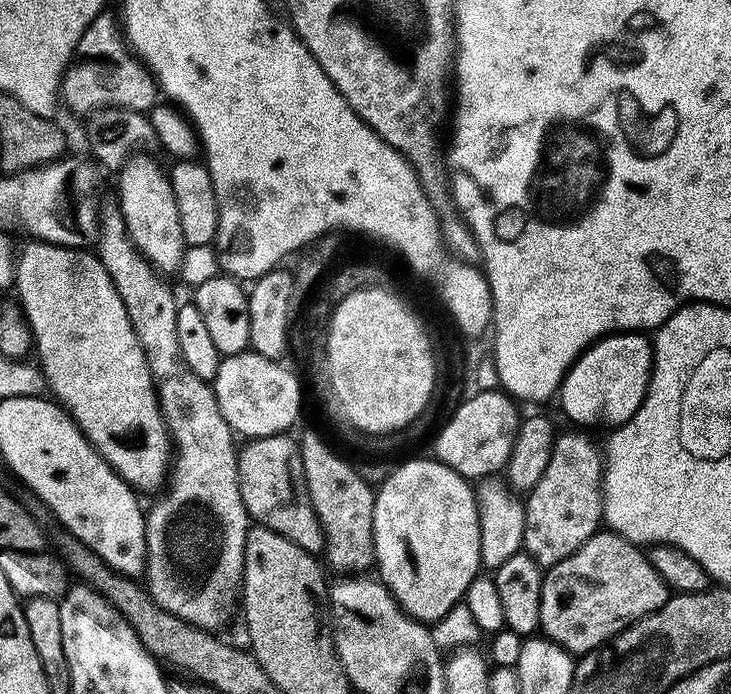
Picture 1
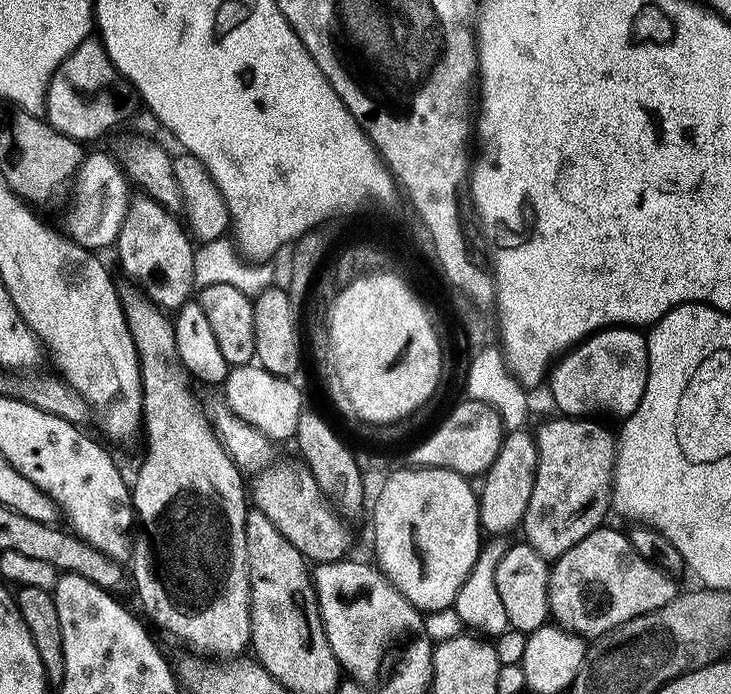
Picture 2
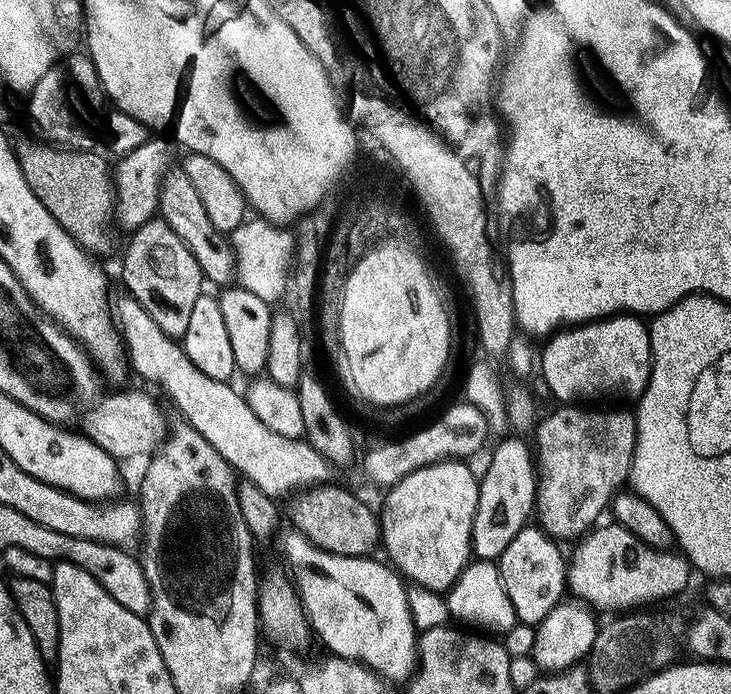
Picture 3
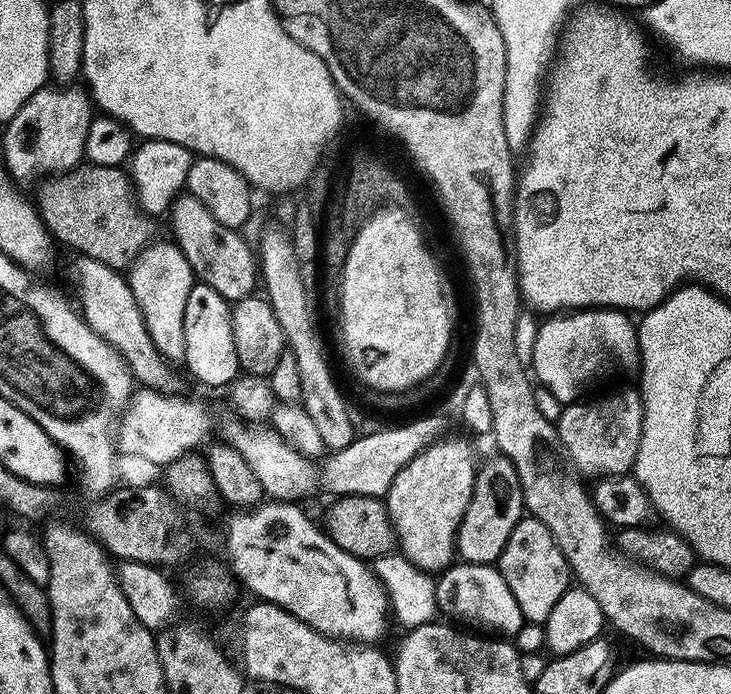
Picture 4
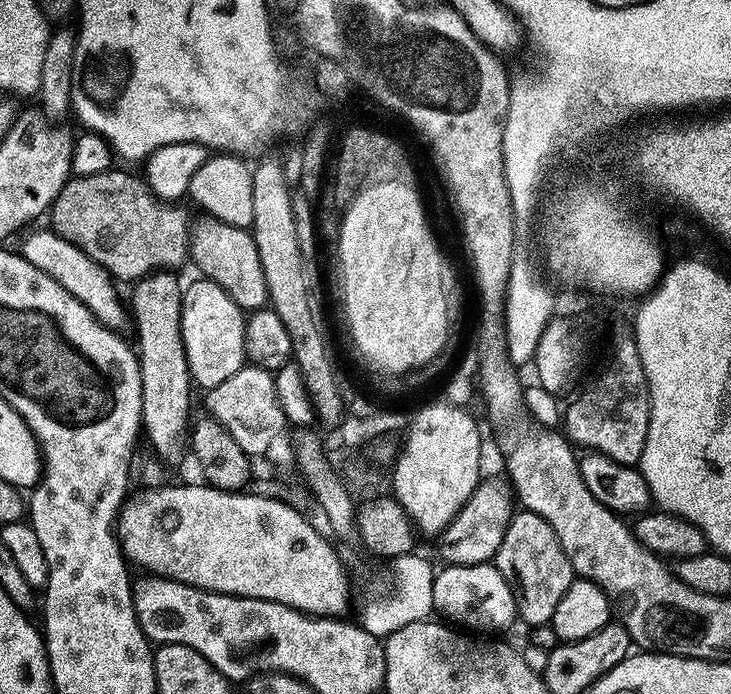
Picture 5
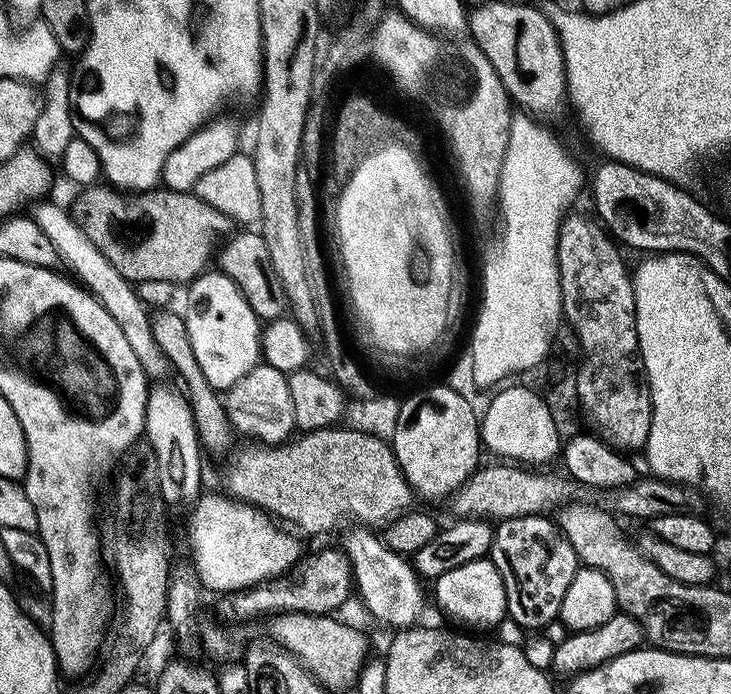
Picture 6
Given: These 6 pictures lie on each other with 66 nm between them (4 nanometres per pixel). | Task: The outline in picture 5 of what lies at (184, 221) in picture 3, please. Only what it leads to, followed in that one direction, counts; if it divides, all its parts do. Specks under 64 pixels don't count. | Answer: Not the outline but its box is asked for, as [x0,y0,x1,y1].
[189,216,268,312]

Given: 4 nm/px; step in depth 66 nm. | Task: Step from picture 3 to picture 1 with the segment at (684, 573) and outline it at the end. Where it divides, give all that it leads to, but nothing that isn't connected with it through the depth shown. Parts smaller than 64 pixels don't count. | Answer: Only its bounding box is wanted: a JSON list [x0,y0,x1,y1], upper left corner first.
[538,530,669,653]

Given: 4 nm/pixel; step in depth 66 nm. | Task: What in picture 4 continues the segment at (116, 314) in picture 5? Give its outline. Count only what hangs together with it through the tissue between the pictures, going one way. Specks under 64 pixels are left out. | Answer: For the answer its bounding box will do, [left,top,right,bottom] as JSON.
[71,254,172,390]

